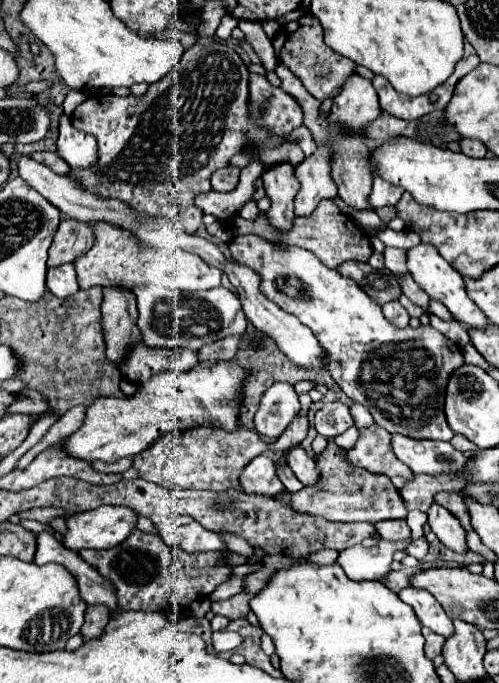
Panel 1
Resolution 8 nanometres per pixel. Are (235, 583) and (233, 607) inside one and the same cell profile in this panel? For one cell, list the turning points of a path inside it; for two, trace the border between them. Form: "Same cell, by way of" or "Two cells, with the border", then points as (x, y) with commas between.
Two cells, with the border (212, 602), (227, 600), (228, 598), (235, 596), (236, 594), (243, 593)

